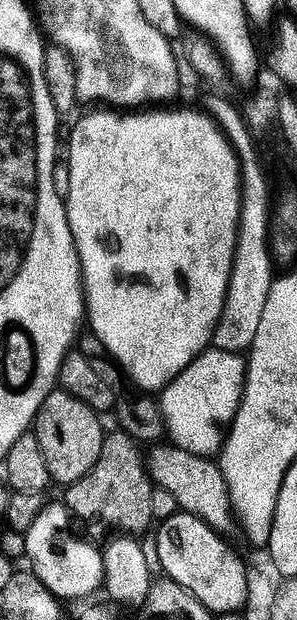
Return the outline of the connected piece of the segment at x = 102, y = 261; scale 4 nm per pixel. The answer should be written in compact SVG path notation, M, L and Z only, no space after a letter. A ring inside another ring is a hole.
M163 106L158 110L91 110L88 116L83 116L75 124L75 129L71 132L71 156L69 155L69 198L65 202L67 205L67 217L69 218L69 226L71 233L75 239L75 249L79 251L79 266L87 264L87 272L83 275L83 287L87 298L87 315L89 328L95 331L95 336L101 343L107 347L107 352L127 371L127 376L132 380L134 387L139 390L146 390L148 393L155 394L163 390L167 385L173 383L178 376L185 371L204 351L209 348L215 335L215 327L219 325L219 319L223 313L225 306L225 298L229 290L229 282L231 281L231 271L233 270L233 262L235 261L235 247L237 246L237 238L239 237L239 219L241 218L241 202L243 201L243 169L241 167L241 158L235 152L235 147L231 145L225 133L222 132L215 119L206 111L194 112L191 108L175 108L179 106Z

